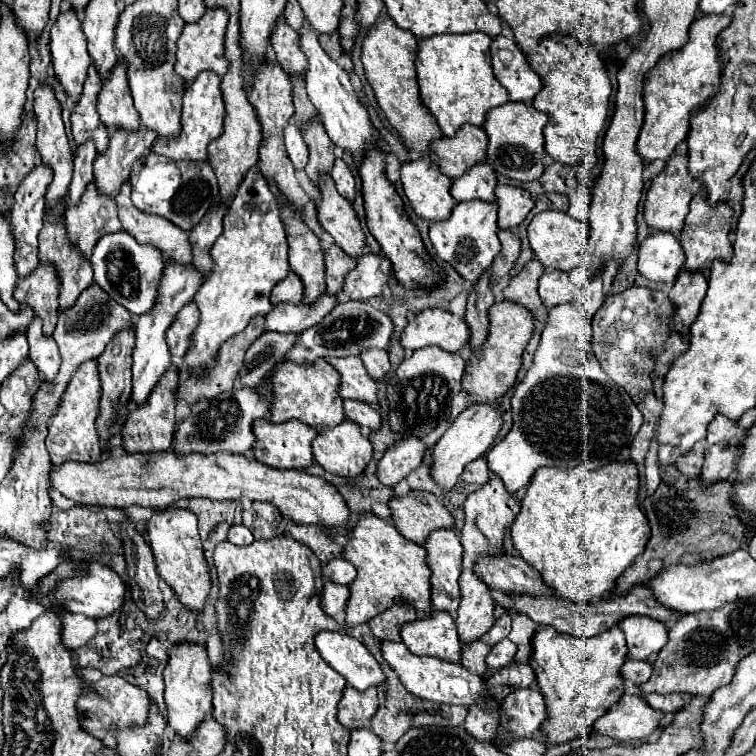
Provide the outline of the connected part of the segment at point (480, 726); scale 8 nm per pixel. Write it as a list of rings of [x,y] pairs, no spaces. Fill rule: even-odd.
[[[474,707],[472,711],[468,711],[468,717],[464,721],[466,731],[476,739],[476,741],[486,741],[490,743],[496,735],[496,727],[498,727],[498,719],[496,715],[490,715],[486,711],[480,711],[478,707]]]

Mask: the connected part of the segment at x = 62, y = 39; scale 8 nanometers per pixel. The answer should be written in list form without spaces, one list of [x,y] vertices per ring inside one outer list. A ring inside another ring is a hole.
[[[66,9],[58,15],[58,21],[50,31],[50,49],[54,75],[58,77],[66,95],[78,103],[92,61],[86,51],[86,37],[76,11]]]

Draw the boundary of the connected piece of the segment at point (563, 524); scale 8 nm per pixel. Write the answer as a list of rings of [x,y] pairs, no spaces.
[[[612,461],[612,463],[606,463],[604,467],[596,469],[596,471],[588,471],[586,467],[578,465],[574,469],[558,469],[558,467],[542,467],[538,469],[532,479],[530,479],[530,485],[526,489],[526,495],[522,499],[522,507],[520,507],[520,513],[516,517],[516,521],[512,523],[512,545],[516,547],[516,551],[522,555],[524,561],[528,561],[536,571],[542,573],[544,577],[544,583],[548,587],[552,587],[556,591],[556,595],[564,597],[564,599],[570,599],[570,601],[592,601],[592,599],[600,599],[604,595],[608,595],[608,591],[614,589],[616,585],[616,579],[636,561],[636,557],[640,557],[646,549],[646,543],[650,539],[650,523],[644,515],[644,511],[640,509],[638,505],[638,489],[640,489],[640,477],[638,477],[638,469],[634,465],[634,461]]]

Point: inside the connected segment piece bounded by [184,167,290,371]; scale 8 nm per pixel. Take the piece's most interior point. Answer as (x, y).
(251, 256)

